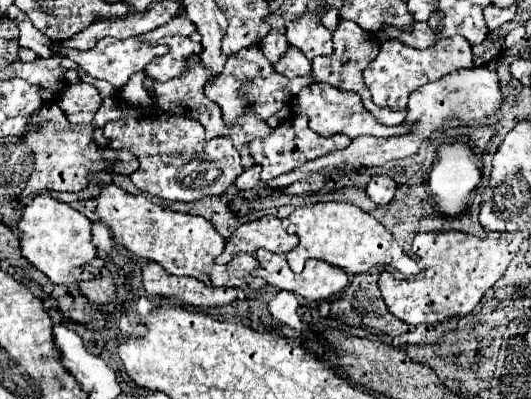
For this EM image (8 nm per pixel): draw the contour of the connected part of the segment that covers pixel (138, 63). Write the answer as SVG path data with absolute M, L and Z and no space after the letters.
M175 19L155 31L149 31L147 35L139 35L139 37L131 37L131 39L113 39L113 37L103 37L99 39L99 43L87 51L79 51L79 49L67 49L63 45L63 41L53 41L51 43L51 49L53 51L59 51L63 53L65 57L73 59L89 77L95 77L95 79L105 79L109 81L115 89L121 89L129 83L131 75L139 73L139 71L145 71L145 65L155 59L155 57L161 57L167 53L167 45L159 45L159 39L161 37L167 37L167 35L185 35L189 37L191 33L195 31L195 25L189 21L189 19Z

